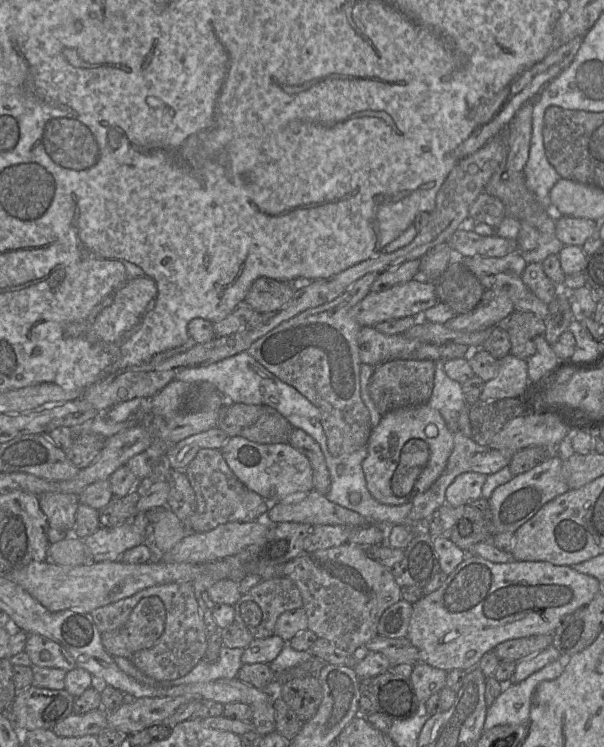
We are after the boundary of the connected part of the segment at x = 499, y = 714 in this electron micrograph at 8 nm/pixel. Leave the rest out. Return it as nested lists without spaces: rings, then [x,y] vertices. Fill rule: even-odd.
[[[558,659],[533,673],[520,683],[504,684],[504,689],[501,694],[487,709],[483,730],[489,730],[498,725],[528,726],[531,699],[536,687],[543,681],[558,678],[563,673],[564,668],[565,661],[563,659]]]

